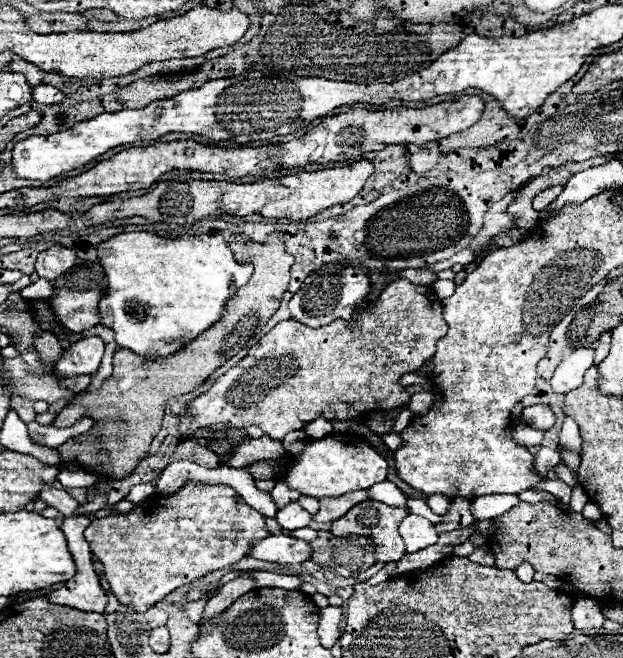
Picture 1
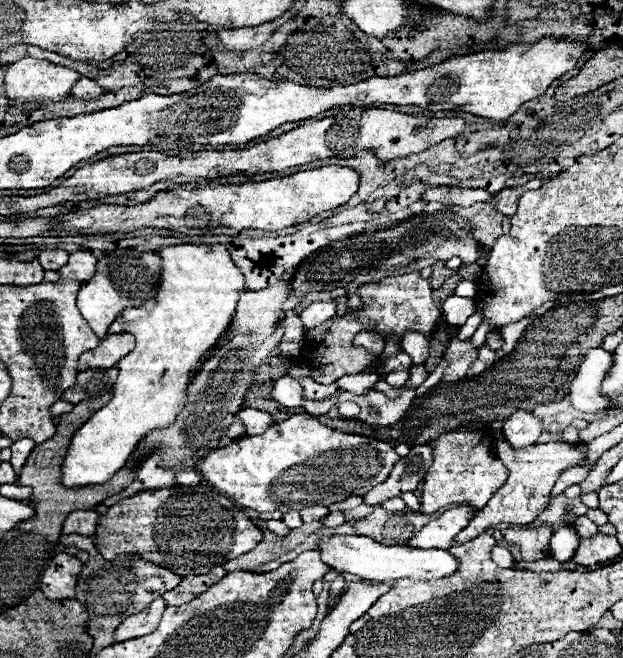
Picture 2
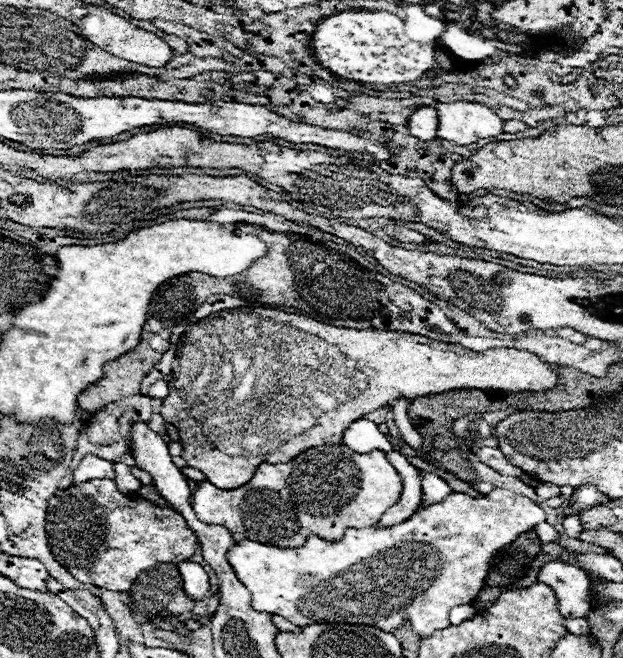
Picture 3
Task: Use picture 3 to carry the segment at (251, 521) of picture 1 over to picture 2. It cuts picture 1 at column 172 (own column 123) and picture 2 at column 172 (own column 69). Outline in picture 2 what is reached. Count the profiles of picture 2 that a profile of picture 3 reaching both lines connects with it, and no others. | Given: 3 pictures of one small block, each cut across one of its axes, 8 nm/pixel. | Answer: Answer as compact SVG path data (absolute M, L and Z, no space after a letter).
M178 484L174 488L162 488L162 490L140 490L138 494L114 504L98 520L98 528L94 534L96 550L106 560L116 558L116 554L136 552L136 554L142 554L142 558L150 562L158 562L158 566L166 566L180 576L206 574L214 566L222 566L230 558L246 554L260 540L262 540L260 528L256 528L252 520L230 502L230 498L226 498L222 492L216 492L212 486L206 486L206 484L196 484L196 486Z

